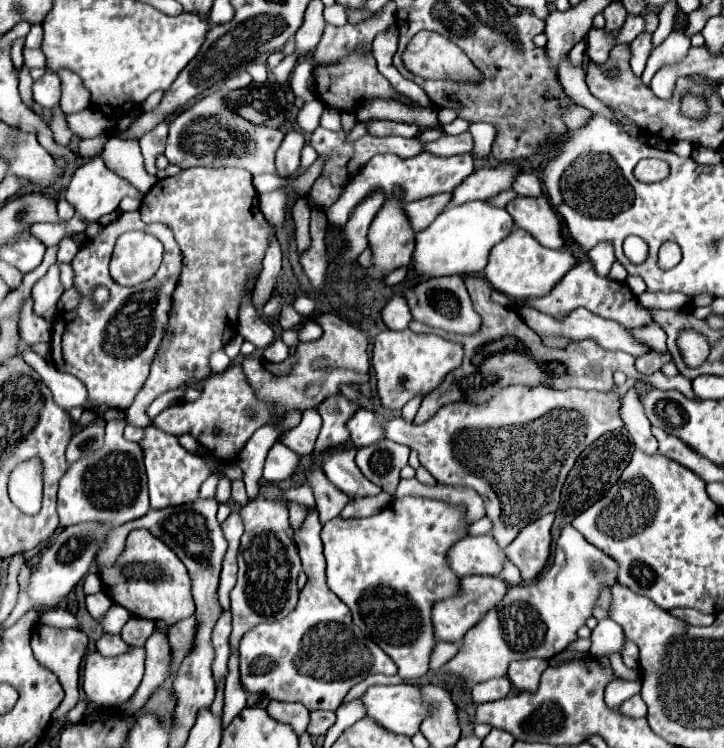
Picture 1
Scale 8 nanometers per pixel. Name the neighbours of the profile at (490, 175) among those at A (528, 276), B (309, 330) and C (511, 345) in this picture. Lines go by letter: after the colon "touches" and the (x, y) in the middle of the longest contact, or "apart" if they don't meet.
A: apart
B: apart
C: apart

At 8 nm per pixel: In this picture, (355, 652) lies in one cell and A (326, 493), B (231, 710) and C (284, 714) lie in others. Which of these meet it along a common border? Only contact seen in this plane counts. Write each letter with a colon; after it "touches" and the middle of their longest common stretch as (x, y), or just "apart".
A: touches (318, 516)
B: touches (239, 672)
C: touches (292, 701)

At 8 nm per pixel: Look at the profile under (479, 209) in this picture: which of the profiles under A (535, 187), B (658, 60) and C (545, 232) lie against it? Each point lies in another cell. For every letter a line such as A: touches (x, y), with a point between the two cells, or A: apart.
A: apart
B: apart
C: touches (511, 216)

